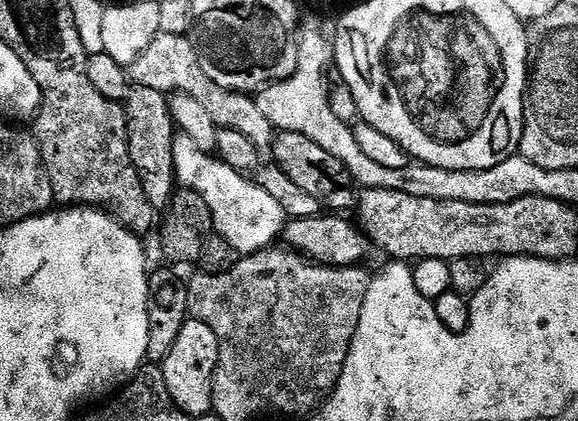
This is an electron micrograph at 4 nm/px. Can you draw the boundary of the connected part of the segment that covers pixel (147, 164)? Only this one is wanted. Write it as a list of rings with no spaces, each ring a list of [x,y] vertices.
[[[132,86],[123,102],[128,119],[128,136],[131,144],[132,160],[138,172],[142,174],[142,194],[159,211],[164,210],[175,194],[177,180],[172,159],[172,141],[177,132],[167,103],[168,96],[159,90],[147,86]]]

